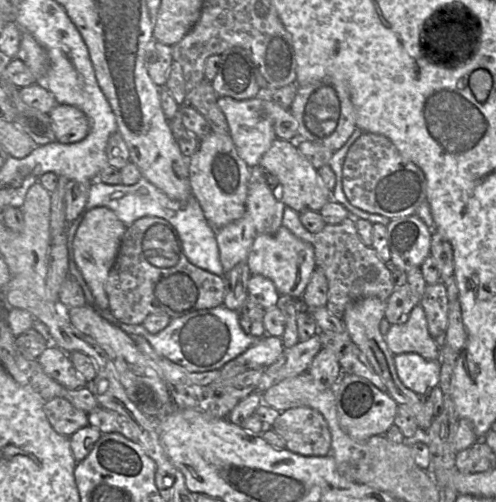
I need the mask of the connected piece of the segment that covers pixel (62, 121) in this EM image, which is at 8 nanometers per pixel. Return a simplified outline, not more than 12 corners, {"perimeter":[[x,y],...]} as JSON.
{"perimeter":[[58,104],[50,113],[56,142],[84,139],[83,111]]}

